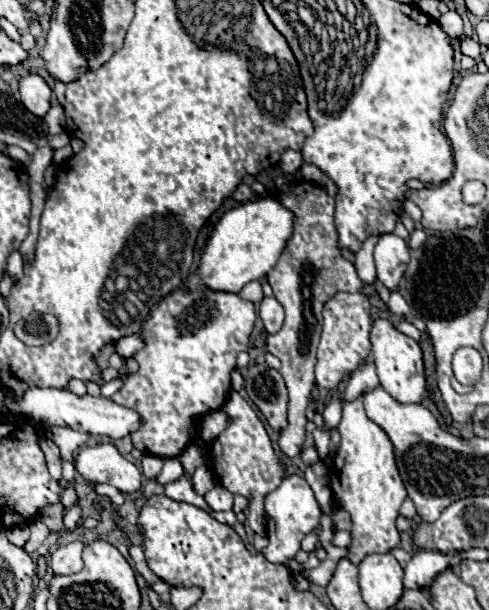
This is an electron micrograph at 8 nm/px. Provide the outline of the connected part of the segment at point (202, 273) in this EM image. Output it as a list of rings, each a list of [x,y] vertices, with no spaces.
[[[275,196],[257,198],[229,210],[217,222],[197,270],[191,272],[185,284],[193,290],[207,286],[213,290],[239,292],[245,284],[261,280],[261,276],[265,276],[277,264],[287,240],[291,238],[293,218],[295,214]]]

